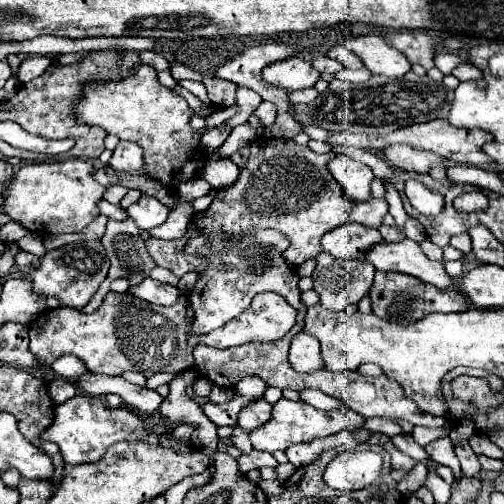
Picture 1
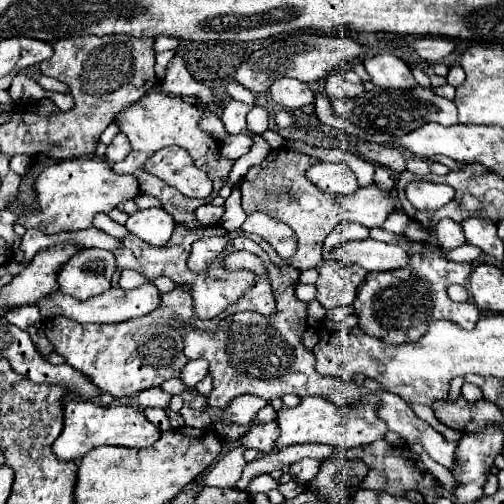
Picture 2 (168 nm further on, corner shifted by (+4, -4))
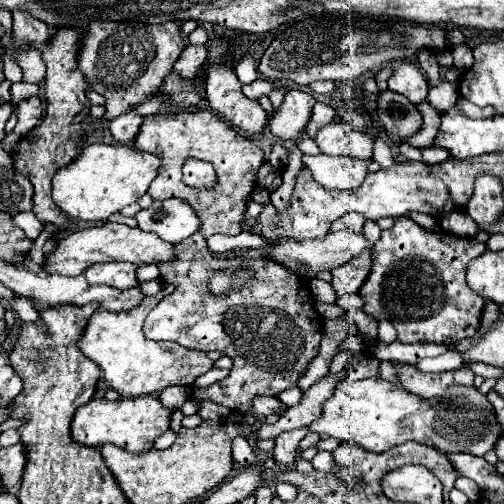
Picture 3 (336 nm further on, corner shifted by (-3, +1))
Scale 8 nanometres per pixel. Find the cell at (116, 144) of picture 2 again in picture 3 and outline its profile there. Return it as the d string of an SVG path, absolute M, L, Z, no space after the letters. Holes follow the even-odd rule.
M134 109L112 119L110 121L110 133L114 135L114 139L118 143L130 143L136 135L138 135L138 129L140 129L140 123L142 123L142 117L140 113L136 113Z

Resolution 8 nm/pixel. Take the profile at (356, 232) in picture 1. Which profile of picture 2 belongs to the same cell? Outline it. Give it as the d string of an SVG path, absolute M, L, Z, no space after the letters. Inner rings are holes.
M341 222L325 238L323 252L325 254L333 252L345 240L365 240L365 238L369 238L369 230L365 226L359 226L359 224L353 224L353 222Z

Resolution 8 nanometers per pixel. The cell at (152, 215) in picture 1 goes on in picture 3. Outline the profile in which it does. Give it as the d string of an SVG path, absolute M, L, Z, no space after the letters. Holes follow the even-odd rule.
M182 199L152 201L148 209L136 215L138 227L156 233L166 243L180 243L200 229L200 219L196 211Z

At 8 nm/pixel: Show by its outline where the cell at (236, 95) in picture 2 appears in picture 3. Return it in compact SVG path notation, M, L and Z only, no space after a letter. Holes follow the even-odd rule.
M244 53L244 57L242 57L242 59L240 59L240 63L236 65L236 73L238 73L238 79L240 79L244 85L260 77L260 73L256 71L254 57L252 57L252 55L248 55L248 53Z

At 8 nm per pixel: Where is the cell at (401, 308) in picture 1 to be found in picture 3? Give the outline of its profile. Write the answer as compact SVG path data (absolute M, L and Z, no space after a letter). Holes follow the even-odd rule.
M400 217L392 229L382 231L382 237L372 247L374 265L360 289L364 311L376 321L388 319L402 343L432 341L456 345L472 337L480 327L484 299L468 287L466 265L484 251L486 245L472 237L426 231L410 217Z

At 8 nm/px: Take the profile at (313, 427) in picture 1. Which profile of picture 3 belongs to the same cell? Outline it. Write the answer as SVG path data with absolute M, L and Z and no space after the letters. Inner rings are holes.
M346 378L336 385L334 395L324 403L322 417L310 425L310 431L340 441L356 441L372 453L382 453L406 441L416 441L442 453L470 453L484 457L494 449L500 437L500 423L488 397L474 385L452 385L442 397L422 399L406 391L400 381Z

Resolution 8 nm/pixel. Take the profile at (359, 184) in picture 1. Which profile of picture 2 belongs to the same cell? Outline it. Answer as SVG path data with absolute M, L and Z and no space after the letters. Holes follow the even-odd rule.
M318 162L317 166L309 168L309 180L317 184L325 192L335 194L351 194L359 188L357 178L345 163Z

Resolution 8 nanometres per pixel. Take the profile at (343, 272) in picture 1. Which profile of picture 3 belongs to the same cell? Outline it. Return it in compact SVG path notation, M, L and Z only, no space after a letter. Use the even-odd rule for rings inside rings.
M364 251L360 255L356 255L354 259L350 259L348 263L336 267L332 271L332 287L338 295L346 295L346 293L356 293L362 283L366 281L368 273L372 267L372 255L370 251Z

